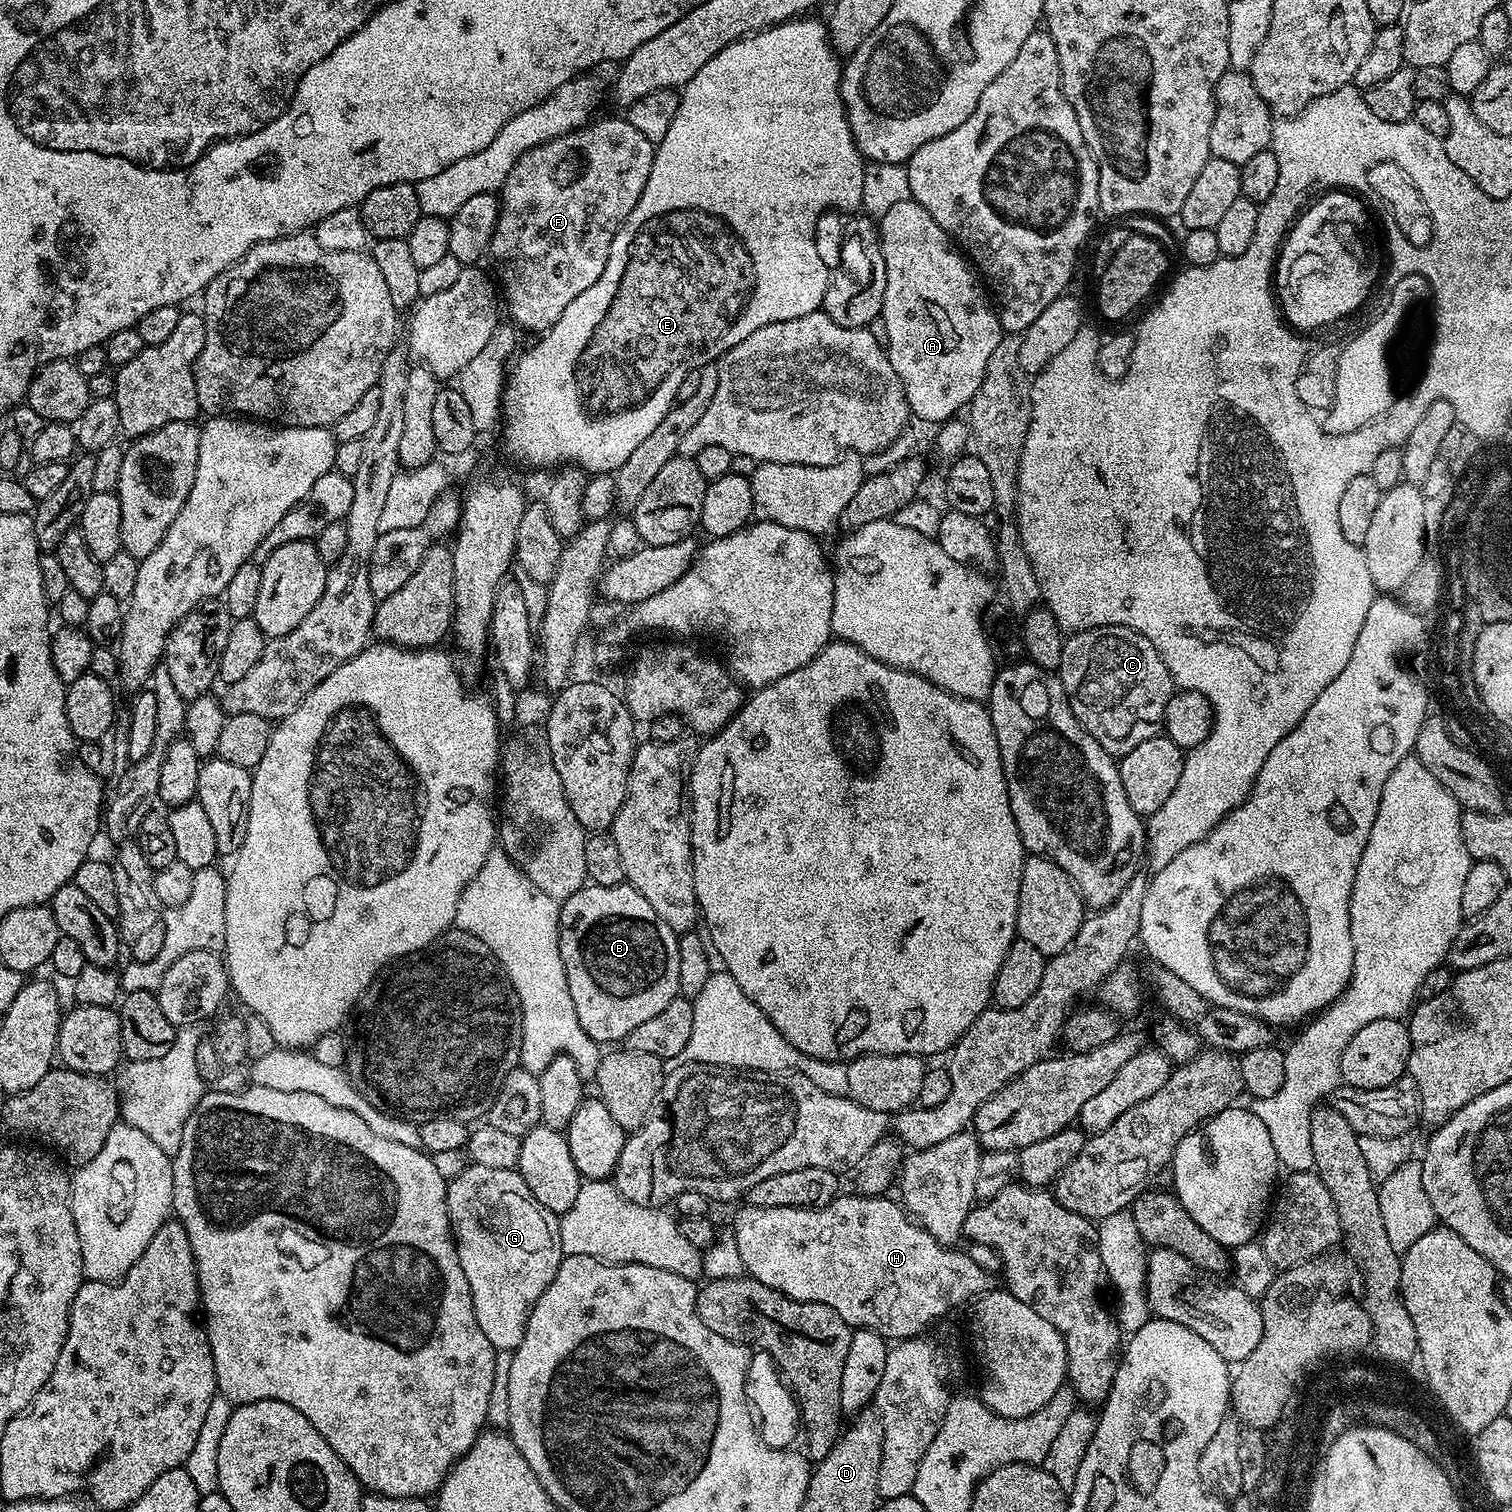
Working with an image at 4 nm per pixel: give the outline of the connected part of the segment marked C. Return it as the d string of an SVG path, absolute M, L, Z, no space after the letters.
M1126 626L1073 632L1062 646L1058 675L1080 725L1114 758L1134 750L1146 738L1161 735L1161 721L1174 685L1166 662L1142 634Z

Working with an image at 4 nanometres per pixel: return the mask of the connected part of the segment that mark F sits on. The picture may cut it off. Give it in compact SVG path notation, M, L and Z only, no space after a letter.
M626 118L598 120L522 154L498 190L500 213L492 235L490 256L496 259L502 300L508 303L511 323L517 329L525 328L535 334L547 332L582 290L594 286L594 282L602 278L610 254L610 242L614 242L614 234L630 210L638 206L642 190L646 190L650 166L654 166L656 145L639 130L634 130Z

